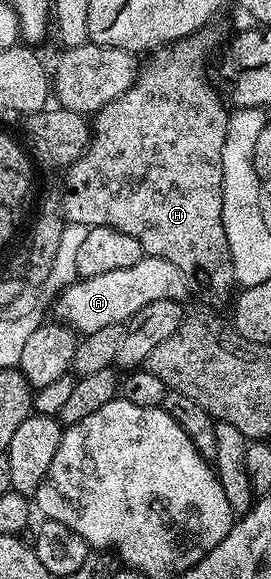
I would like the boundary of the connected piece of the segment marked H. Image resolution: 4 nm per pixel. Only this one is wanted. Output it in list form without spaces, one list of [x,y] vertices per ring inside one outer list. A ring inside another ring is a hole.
[[[201,30],[193,36],[186,36],[174,44],[159,49],[151,57],[151,59],[153,58],[152,62],[146,68],[139,69],[137,78],[130,88],[118,98],[114,98],[114,102],[102,106],[99,112],[95,113],[94,119],[91,121],[92,141],[88,143],[87,150],[73,164],[67,165],[68,177],[66,174],[62,183],[65,221],[85,224],[88,229],[110,226],[114,230],[122,230],[122,234],[130,234],[130,238],[138,238],[138,242],[144,247],[147,255],[166,258],[166,262],[174,262],[174,266],[178,266],[178,270],[189,285],[196,287],[197,284],[212,300],[224,300],[228,295],[230,295],[229,297],[233,295],[232,288],[234,289],[236,284],[236,275],[222,218],[222,198],[224,197],[222,142],[226,142],[226,126],[230,112],[221,93],[214,87],[210,76],[204,73],[204,59],[207,58],[208,51],[215,44],[216,36],[212,30]]]

